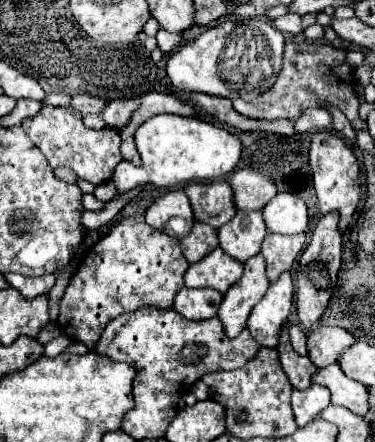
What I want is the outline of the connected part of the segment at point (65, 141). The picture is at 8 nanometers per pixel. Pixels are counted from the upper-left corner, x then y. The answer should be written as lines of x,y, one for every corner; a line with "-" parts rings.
45,105
35,117
23,121
23,129
31,137
31,141
43,151
43,155
49,159
53,169
69,167
79,175
79,179
85,179
93,185
101,185
109,181
115,165
123,159
119,153
119,145
121,145
119,131
109,127
101,131
87,129
83,125
81,115
69,107

